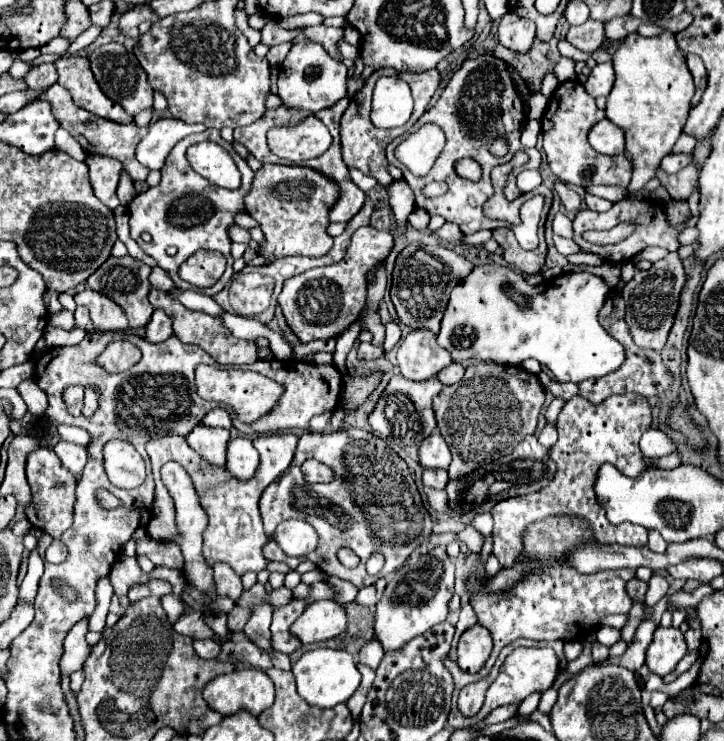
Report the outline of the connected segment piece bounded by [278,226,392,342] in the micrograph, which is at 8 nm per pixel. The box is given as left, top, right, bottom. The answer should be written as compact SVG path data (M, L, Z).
M358 228L352 234L350 248L342 262L324 268L312 268L304 274L288 278L278 296L288 326L300 342L318 338L338 338L362 312L366 304L366 272L390 254L392 234L374 228Z

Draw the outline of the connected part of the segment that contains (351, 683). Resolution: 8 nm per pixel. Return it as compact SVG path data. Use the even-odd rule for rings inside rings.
M316 648L300 656L300 660L292 666L292 674L298 684L298 694L312 706L332 708L336 704L346 702L360 684L360 672L356 668L356 660L346 650L334 648Z

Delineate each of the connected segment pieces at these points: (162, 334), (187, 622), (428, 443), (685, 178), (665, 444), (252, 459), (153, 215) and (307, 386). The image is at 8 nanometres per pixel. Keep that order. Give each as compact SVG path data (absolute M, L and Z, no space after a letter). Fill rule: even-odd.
M154 310L150 322L146 324L146 340L150 342L162 342L166 338L170 338L174 334L172 330L172 320L162 312L162 310Z
M186 606L186 612L180 616L180 620L174 624L174 630L178 634L184 634L184 636L190 636L190 638L210 638L210 640L216 640L218 644L224 644L232 638L232 632L228 632L224 638L218 636L212 628L206 626L206 622L202 620L202 612L196 612L192 610L190 606Z
M438 430L420 444L418 454L424 468L448 468L450 464L450 448Z
M688 164L686 168L682 168L676 174L666 174L664 170L658 168L656 178L666 186L666 190L672 196L672 200L688 200L690 192L696 188L698 172L696 172L694 164Z
M650 428L640 438L640 450L648 458L660 458L666 454L672 454L676 450L676 446L664 432L660 432L658 428Z
M242 436L228 442L228 462L226 470L238 480L250 480L256 474L260 456L252 446L252 440Z
M208 128L204 130L202 134L192 134L184 140L180 140L172 152L168 154L166 158L166 164L162 168L162 182L156 186L156 188L150 188L146 190L144 194L138 194L130 204L128 204L128 210L130 210L130 236L132 240L138 242L138 246L148 254L152 256L158 266L162 270L166 270L166 274L172 278L174 286L176 288L182 288L182 290L198 290L200 294L206 294L206 296L214 296L216 292L220 292L224 288L224 284L232 278L234 270L232 270L232 264L234 264L234 258L230 256L230 236L228 236L228 228L234 224L234 216L238 212L244 210L244 196L250 192L252 188L252 168L246 164L244 158L240 158L236 154L236 150L232 148L232 144L224 142L222 136L220 136L220 130L214 130L214 128ZM202 140L214 140L218 142L220 146L226 146L226 150L230 152L230 156L234 158L238 170L242 172L242 178L244 178L244 184L240 186L240 190L224 190L224 188L216 188L214 184L210 184L208 180L204 180L202 176L198 176L190 164L188 164L188 158L186 158L186 150L196 144L196 142L202 142ZM142 232L150 232L152 234L152 242L144 242L140 238ZM166 248L178 248L176 256L168 256L166 254ZM198 250L218 250L226 256L228 260L228 266L226 266L226 272L222 274L222 278L210 286L210 288L196 288L188 282L184 282L180 276L178 276L178 266L188 258L192 256L194 252Z
M258 360L252 364L252 370L278 380L280 384L286 386L286 392L280 398L278 406L264 420L258 420L256 424L242 424L238 420L232 422L234 428L242 434L268 434L268 432L282 432L282 430L296 430L296 428L306 430L312 416L338 406L342 378L332 364L318 366L318 364L310 364L310 362L280 362L280 360L266 360L264 362L264 360ZM260 364L264 366L264 370L260 370Z

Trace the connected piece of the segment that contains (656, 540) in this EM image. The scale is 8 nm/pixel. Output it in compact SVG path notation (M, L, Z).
M648 530L648 548L652 552L664 552L666 550L666 540L660 536L658 530Z

